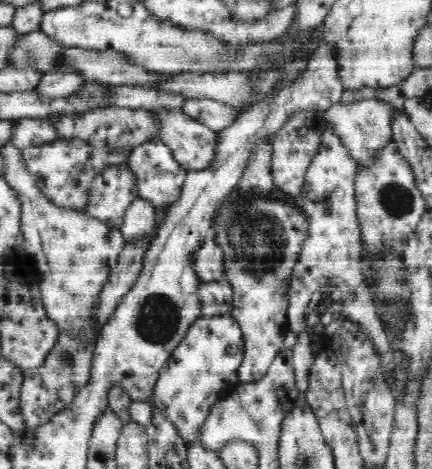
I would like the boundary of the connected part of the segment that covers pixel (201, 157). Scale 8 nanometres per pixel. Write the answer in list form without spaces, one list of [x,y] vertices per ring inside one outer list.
[[[154,112],[163,121],[163,130],[159,138],[167,145],[173,153],[175,160],[189,173],[201,172],[207,168],[213,168],[219,156],[219,133],[199,124],[195,119],[185,115],[183,112]]]

